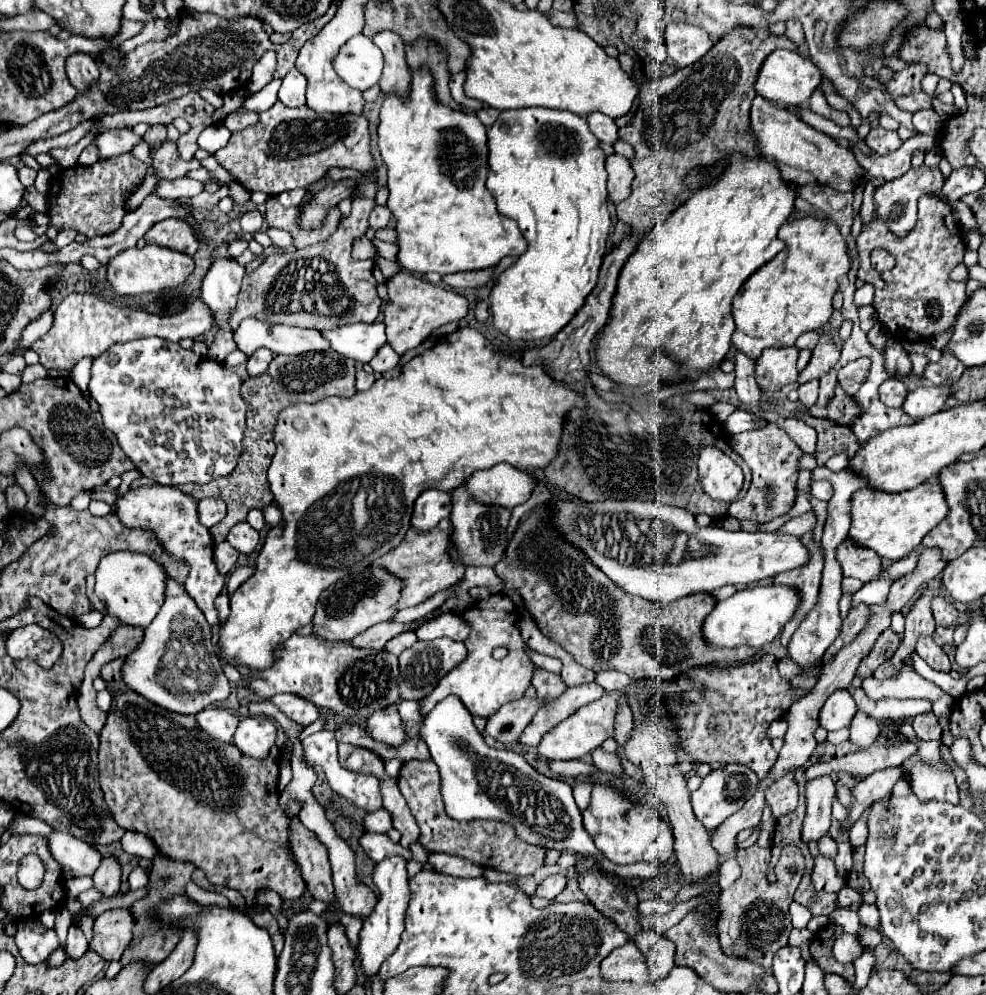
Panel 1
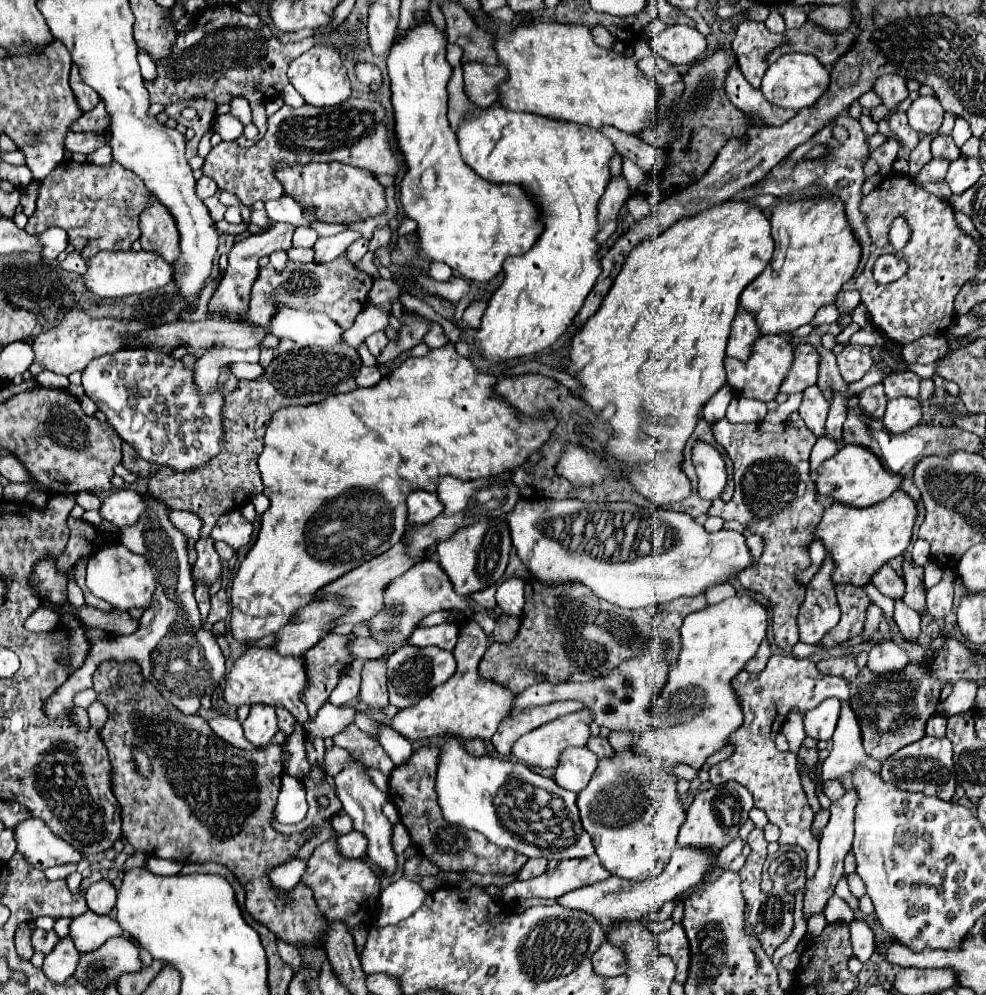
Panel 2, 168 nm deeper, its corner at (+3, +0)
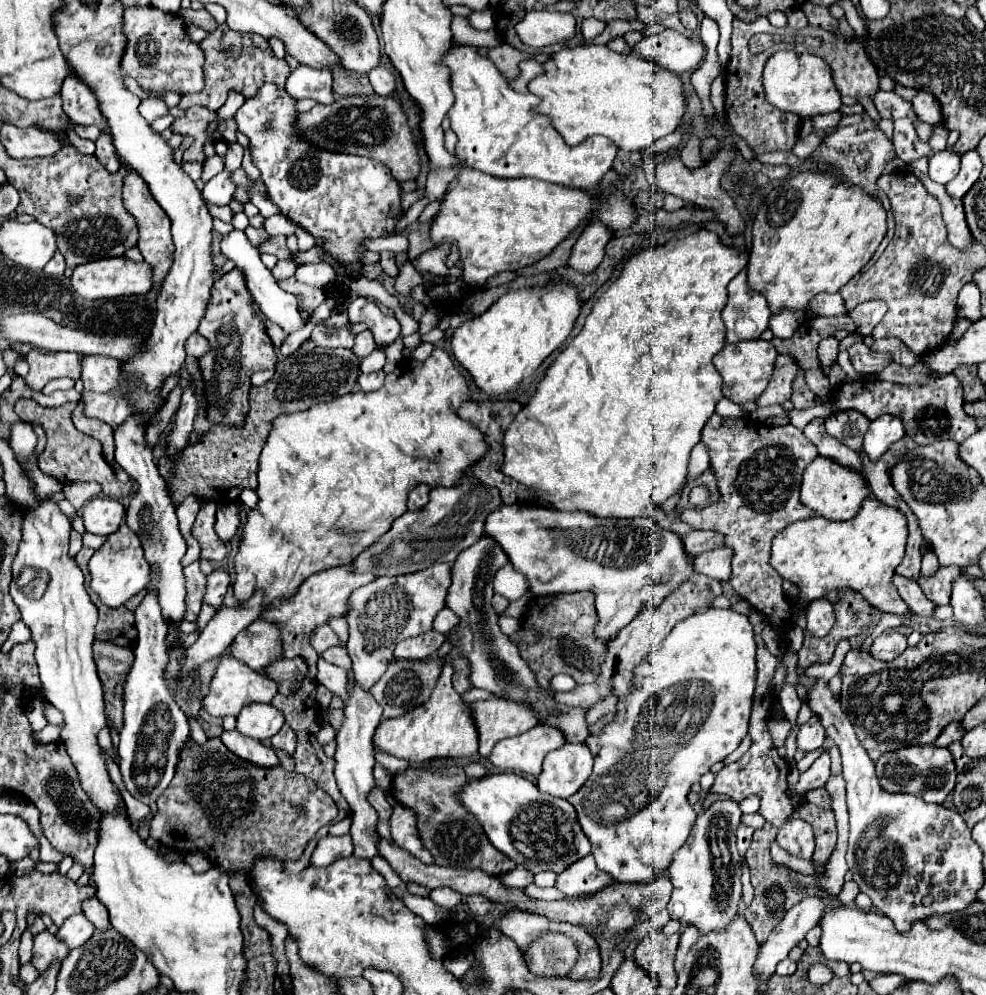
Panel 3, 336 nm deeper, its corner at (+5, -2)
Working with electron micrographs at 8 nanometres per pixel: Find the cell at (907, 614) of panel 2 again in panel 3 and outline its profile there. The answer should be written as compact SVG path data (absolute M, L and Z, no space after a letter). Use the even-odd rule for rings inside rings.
M874 497L864 501L858 515L848 521L810 517L786 527L774 537L770 563L784 579L800 587L800 597L804 601L820 599L840 587L850 587L880 611L906 615L908 605L892 583L894 569L904 557L906 537L906 517Z

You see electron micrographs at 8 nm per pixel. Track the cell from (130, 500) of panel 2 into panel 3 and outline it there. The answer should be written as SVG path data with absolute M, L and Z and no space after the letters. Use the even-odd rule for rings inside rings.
M94 497L84 505L82 511L84 527L96 535L110 535L118 525L126 519L126 509L120 505L118 499L108 497Z

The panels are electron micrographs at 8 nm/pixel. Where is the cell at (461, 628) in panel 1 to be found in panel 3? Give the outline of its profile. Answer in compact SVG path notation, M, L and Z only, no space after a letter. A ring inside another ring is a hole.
M434 629L418 635L418 637L412 637L412 639L404 639L396 645L394 657L396 659L426 659L428 655L432 655L440 649L444 639L446 639L446 635L438 633Z

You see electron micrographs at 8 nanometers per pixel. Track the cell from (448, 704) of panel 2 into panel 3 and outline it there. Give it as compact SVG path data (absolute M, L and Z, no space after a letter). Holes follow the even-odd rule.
M446 663L442 675L432 691L430 699L418 709L410 709L402 717L384 719L374 735L374 745L394 757L406 761L428 761L434 757L470 757L478 751L478 729L474 729L474 717L470 717L470 707L452 687L454 667Z

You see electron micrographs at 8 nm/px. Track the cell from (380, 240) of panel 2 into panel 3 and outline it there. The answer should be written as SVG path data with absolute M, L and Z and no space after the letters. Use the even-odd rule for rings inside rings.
M382 251L382 253L380 253L380 265L382 265L382 269L384 269L386 275L390 275L390 277L396 277L396 275L398 275L398 267L396 267L394 253Z

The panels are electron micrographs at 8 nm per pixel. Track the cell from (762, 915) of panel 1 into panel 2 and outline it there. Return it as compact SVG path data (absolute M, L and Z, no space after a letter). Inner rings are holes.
M754 829L748 835L748 845L750 845L750 855L746 859L744 869L740 871L740 879L742 879L742 893L746 899L746 917L748 917L748 927L752 927L752 931L756 931L756 937L760 939L764 951L768 957L772 957L772 953L790 937L792 929L794 929L794 895L792 893L784 893L784 895L772 895L772 893L764 893L760 889L760 875L762 875L762 865L766 861L766 839L762 829Z

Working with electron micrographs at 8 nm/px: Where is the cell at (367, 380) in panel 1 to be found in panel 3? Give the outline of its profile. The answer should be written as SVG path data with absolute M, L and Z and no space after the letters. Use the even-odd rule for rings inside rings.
M378 371L378 373L370 373L370 375L360 375L358 383L362 387L362 391L376 391L382 387L384 383L384 371Z

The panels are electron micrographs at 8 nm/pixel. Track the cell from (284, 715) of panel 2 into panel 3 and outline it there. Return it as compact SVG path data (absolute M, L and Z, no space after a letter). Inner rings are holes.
M284 725L284 727L280 729L280 733L276 733L276 735L272 737L272 747L284 749L284 751L288 751L288 753L292 755L294 749L296 749L296 733L294 733L294 729L290 729L288 725Z

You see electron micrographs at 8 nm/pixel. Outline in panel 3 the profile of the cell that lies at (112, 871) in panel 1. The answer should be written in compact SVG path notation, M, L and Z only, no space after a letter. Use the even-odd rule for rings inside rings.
M90 897L84 901L82 905L82 911L84 915L94 923L96 929L100 931L106 931L110 927L110 921L108 921L108 913L106 913L106 905L102 905L96 897Z

